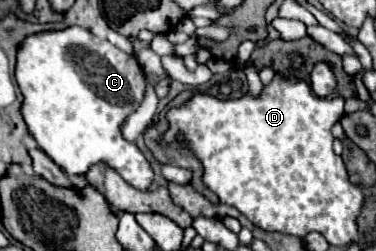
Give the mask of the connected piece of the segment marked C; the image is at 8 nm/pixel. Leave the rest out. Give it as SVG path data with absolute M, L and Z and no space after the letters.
M64 27L58 31L40 31L24 37L16 51L16 83L22 91L20 113L28 125L28 131L36 139L38 147L68 175L78 177L94 163L108 163L116 169L126 183L136 189L148 189L152 183L152 167L140 153L136 143L128 143L122 137L120 125L140 105L144 97L144 71L134 55L124 53L106 39L96 37L84 27Z

